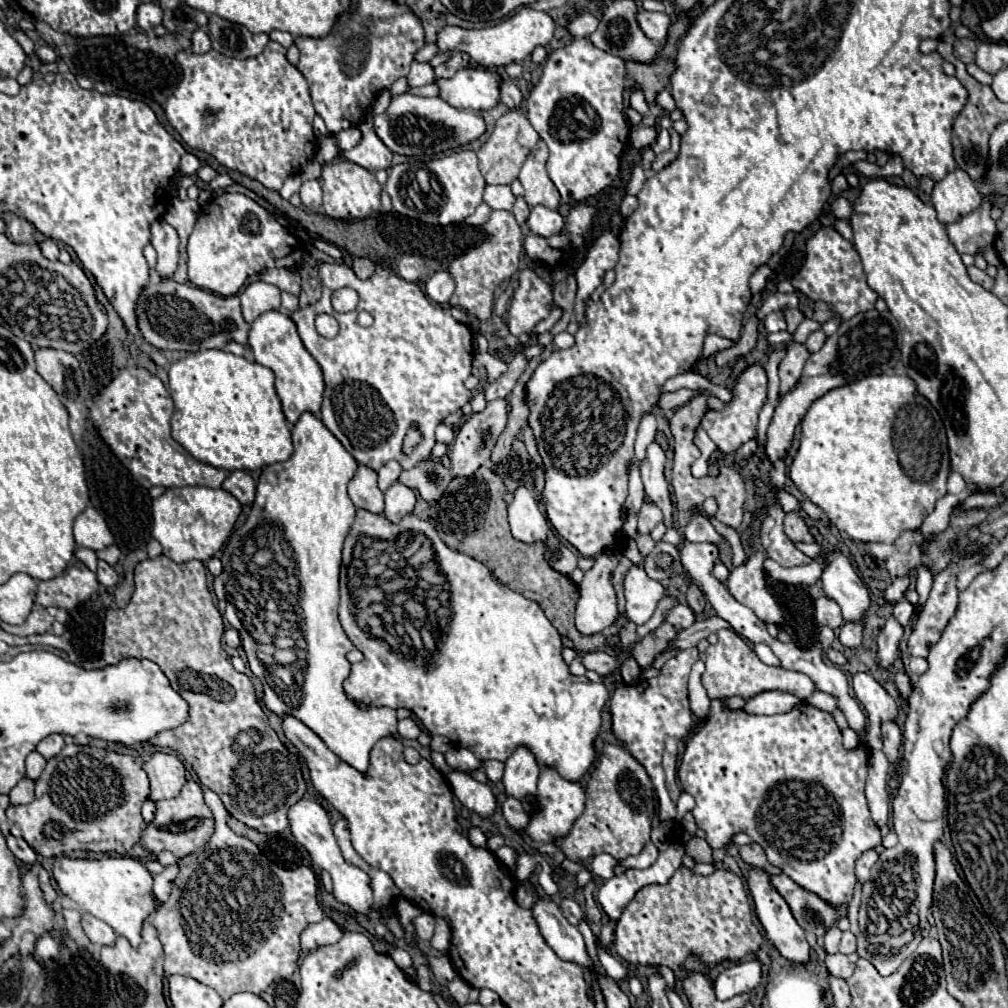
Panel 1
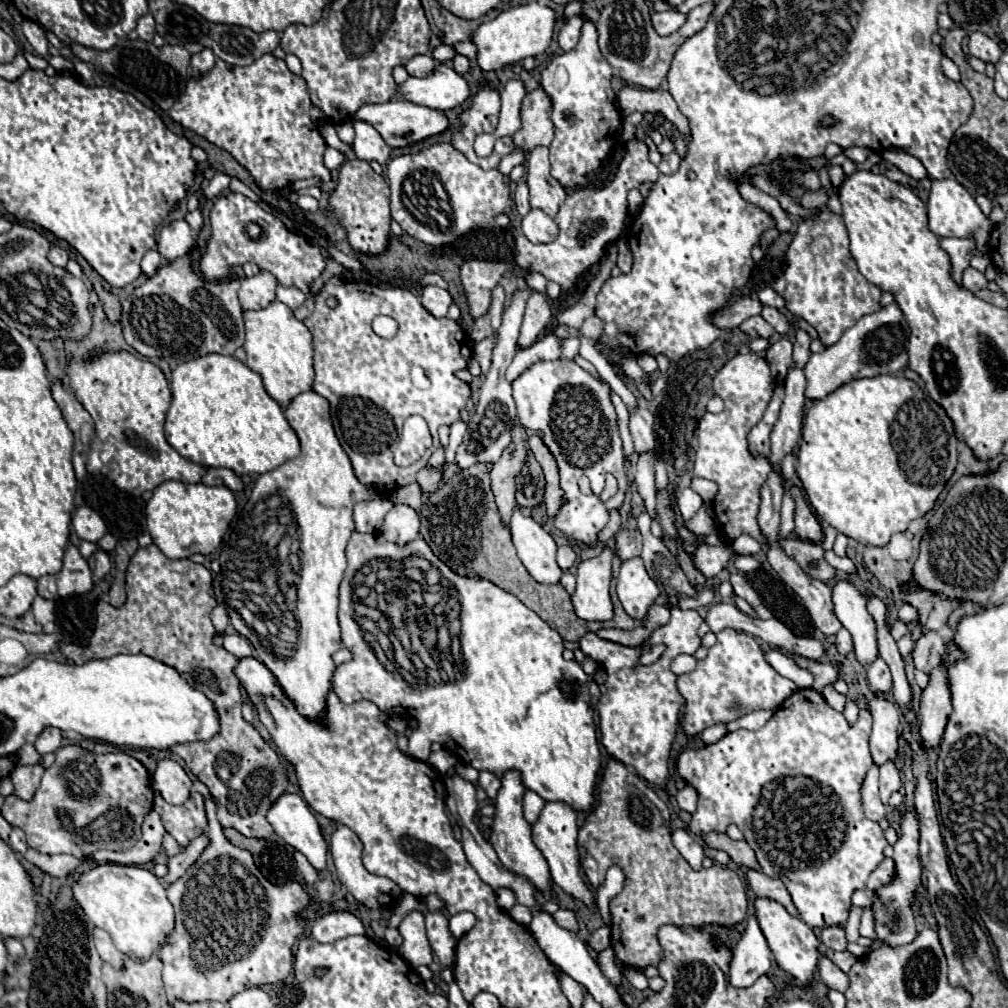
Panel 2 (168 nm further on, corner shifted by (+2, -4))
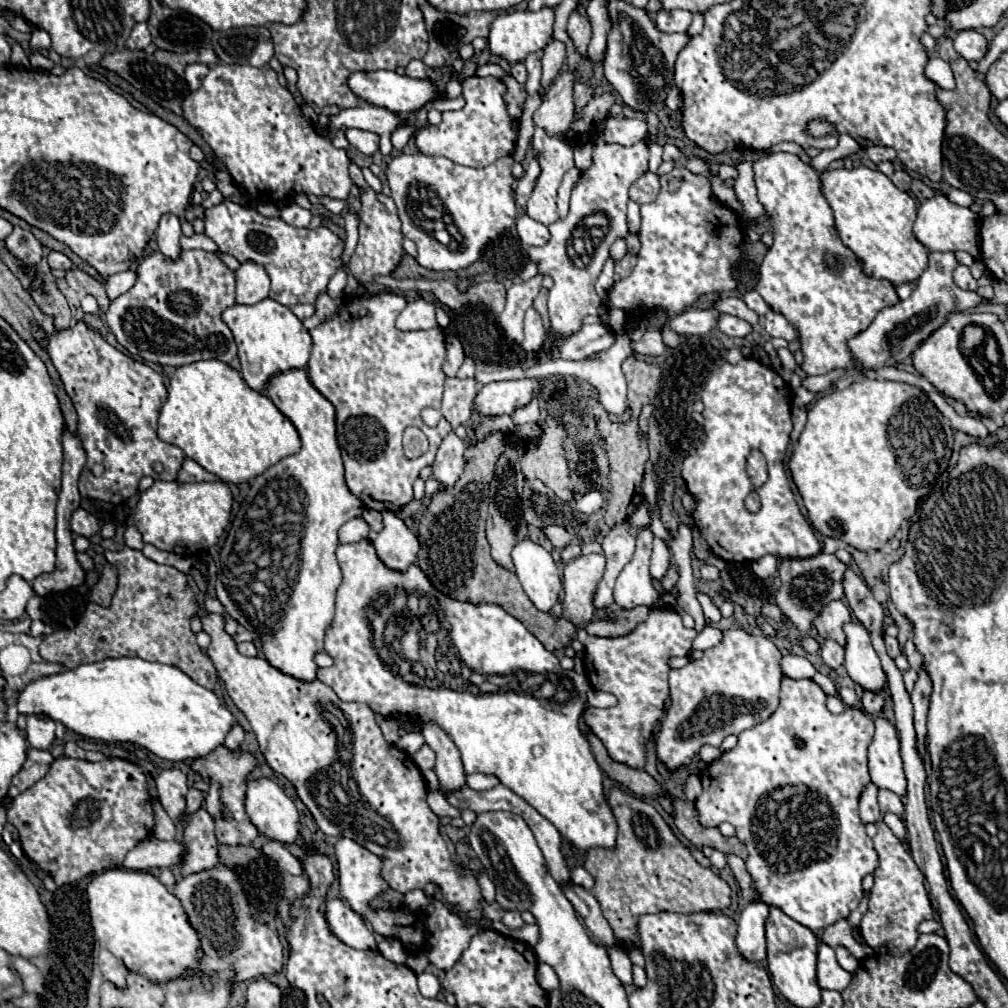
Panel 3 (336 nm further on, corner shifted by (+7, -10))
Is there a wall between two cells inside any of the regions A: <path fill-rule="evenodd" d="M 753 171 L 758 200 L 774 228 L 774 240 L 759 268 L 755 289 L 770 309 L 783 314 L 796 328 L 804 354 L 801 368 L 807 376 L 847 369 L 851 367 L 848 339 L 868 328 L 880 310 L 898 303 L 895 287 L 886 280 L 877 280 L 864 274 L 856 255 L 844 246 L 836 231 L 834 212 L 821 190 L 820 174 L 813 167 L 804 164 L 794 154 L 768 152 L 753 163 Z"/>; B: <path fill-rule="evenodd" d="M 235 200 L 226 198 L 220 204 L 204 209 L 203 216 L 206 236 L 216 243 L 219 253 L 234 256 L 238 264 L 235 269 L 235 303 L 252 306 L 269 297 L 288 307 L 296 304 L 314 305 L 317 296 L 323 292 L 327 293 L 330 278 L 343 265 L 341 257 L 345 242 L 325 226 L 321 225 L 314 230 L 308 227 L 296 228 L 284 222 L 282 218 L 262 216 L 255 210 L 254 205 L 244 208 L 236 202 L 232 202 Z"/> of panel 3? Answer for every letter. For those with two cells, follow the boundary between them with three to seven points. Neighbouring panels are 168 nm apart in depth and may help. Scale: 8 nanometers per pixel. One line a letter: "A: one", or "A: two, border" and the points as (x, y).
A: one
B: two, border (238, 264), (249, 260), (254, 261), (263, 269), (270, 280), (269, 296)

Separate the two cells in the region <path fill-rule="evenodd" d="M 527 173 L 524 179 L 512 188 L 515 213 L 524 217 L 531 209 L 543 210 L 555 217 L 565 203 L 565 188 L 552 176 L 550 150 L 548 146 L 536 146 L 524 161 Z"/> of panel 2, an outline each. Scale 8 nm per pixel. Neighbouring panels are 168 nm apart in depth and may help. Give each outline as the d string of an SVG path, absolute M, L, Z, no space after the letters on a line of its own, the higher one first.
M536 146L530 150L523 164L527 170L525 179L530 190L531 208L555 217L565 203L567 194L566 187L552 176L548 146Z
M526 179L519 180L512 188L512 201L514 201L515 213L524 217L532 209L530 206L530 190Z

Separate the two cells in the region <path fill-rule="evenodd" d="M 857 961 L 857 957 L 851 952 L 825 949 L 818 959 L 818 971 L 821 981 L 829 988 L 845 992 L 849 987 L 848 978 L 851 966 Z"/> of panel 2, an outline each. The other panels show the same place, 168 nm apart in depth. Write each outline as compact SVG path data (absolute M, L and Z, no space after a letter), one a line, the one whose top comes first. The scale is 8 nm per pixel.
M825 949L824 954L826 954L837 966L839 966L840 970L843 970L843 973L849 973L851 966L853 966L855 961L857 961L857 957L847 950L836 951Z
M821 953L820 959L818 959L818 971L821 975L821 981L829 989L844 993L847 987L849 987L848 973L843 973L843 970L840 970L839 966L824 953Z

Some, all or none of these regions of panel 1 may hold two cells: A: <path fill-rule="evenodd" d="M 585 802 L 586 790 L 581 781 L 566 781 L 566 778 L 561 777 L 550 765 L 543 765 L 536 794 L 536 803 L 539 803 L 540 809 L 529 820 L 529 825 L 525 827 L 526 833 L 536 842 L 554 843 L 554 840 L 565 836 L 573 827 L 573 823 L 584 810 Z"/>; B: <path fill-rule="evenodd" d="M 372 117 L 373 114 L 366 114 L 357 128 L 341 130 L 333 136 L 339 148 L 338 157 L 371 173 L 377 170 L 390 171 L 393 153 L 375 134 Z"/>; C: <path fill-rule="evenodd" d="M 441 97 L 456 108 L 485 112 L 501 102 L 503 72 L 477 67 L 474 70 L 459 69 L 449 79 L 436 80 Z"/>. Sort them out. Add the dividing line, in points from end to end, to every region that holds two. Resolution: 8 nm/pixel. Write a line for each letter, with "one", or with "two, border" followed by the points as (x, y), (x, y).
A: one
B: two, border (357, 127), (360, 129), (361, 139), (348, 149), (339, 148)
C: one

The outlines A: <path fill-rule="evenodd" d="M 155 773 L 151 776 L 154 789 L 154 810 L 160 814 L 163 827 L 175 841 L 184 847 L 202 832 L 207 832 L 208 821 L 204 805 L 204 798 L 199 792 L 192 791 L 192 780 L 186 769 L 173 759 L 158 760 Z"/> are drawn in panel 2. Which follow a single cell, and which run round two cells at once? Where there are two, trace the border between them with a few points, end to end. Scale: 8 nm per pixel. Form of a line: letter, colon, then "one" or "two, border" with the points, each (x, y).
A: two, border (191, 790), (188, 798), (178, 805), (169, 803), (159, 794), (155, 794)

